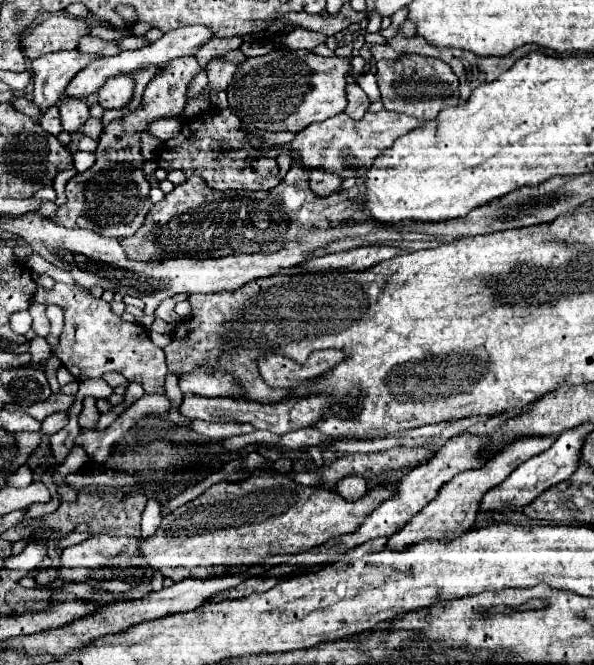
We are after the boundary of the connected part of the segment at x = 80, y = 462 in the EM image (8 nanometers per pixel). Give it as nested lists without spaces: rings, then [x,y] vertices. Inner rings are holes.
[[[73,447],[71,453],[67,455],[67,459],[65,459],[61,465],[57,465],[55,473],[61,475],[61,477],[67,477],[69,473],[77,473],[87,461],[89,461],[87,453],[85,453],[81,447]]]

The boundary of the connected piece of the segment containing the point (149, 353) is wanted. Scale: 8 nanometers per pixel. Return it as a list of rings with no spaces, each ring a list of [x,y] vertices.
[[[57,283],[51,290],[38,287],[33,300],[44,305],[56,304],[63,307],[65,325],[59,335],[55,355],[77,379],[91,379],[101,377],[107,371],[117,371],[127,381],[141,383],[145,393],[165,393],[165,353],[163,349],[153,345],[143,325],[123,321],[111,311],[109,303],[95,301],[91,293],[69,287],[65,283]]]

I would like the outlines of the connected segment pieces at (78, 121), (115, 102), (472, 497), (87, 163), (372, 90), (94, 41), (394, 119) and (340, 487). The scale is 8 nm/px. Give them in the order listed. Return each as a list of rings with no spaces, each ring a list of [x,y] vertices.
[[[63,99],[59,101],[63,131],[77,133],[79,127],[89,119],[89,107],[83,99]]]
[[[129,75],[109,79],[109,83],[105,83],[105,87],[101,87],[101,91],[97,93],[99,105],[103,109],[123,109],[133,97],[133,85],[135,81]]]
[[[557,437],[513,439],[513,443],[509,443],[509,447],[501,447],[501,451],[497,451],[497,455],[493,455],[493,459],[487,459],[487,463],[483,467],[455,475],[449,483],[445,483],[445,487],[441,487],[439,495],[423,511],[413,515],[413,519],[401,531],[397,531],[393,537],[389,537],[387,547],[391,551],[401,551],[401,547],[411,547],[413,543],[441,541],[441,539],[449,541],[449,539],[455,539],[457,535],[465,533],[475,523],[475,515],[479,511],[481,497],[489,489],[493,489],[501,481],[505,481],[513,473],[513,467],[519,467],[521,463],[525,463],[525,459],[531,459],[533,455],[537,455],[537,453],[545,451],[549,445],[553,445],[553,439],[557,439]]]
[[[77,151],[73,154],[74,166],[78,173],[83,173],[95,163],[95,153],[87,151]]]
[[[371,71],[361,73],[357,83],[359,83],[359,85],[361,85],[361,89],[369,95],[369,99],[371,99],[371,101],[377,101],[377,99],[379,99],[379,89],[377,89],[377,83],[375,83],[375,73],[371,73]]]
[[[87,35],[79,43],[79,51],[83,51],[83,53],[99,53],[99,55],[107,57],[107,55],[117,55],[119,45],[117,45],[117,41],[105,41],[105,39]]]
[[[381,109],[379,113],[367,111],[359,121],[351,119],[347,113],[339,113],[323,123],[311,123],[303,131],[299,131],[291,141],[289,149],[297,153],[293,165],[299,165],[303,169],[325,169],[343,179],[347,177],[361,179],[365,177],[377,155],[381,155],[387,147],[391,147],[395,139],[417,127],[423,127],[423,121],[399,113],[389,113],[385,109]]]
[[[349,475],[341,479],[341,483],[337,483],[337,493],[343,499],[361,499],[367,493],[367,481],[359,475]]]

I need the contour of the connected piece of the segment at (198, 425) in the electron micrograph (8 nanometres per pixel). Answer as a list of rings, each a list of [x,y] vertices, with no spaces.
[[[203,420],[191,421],[191,429],[214,441],[219,441],[220,439],[226,439],[232,436],[249,434],[256,430],[249,423],[213,423]]]

